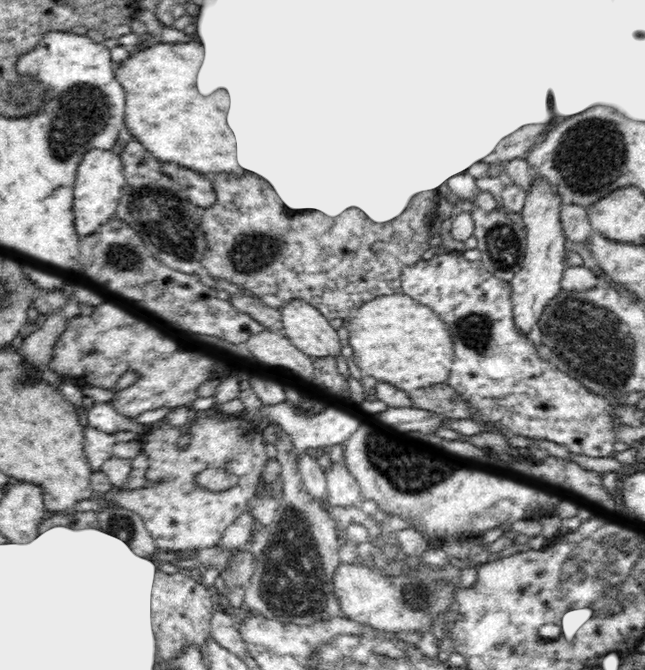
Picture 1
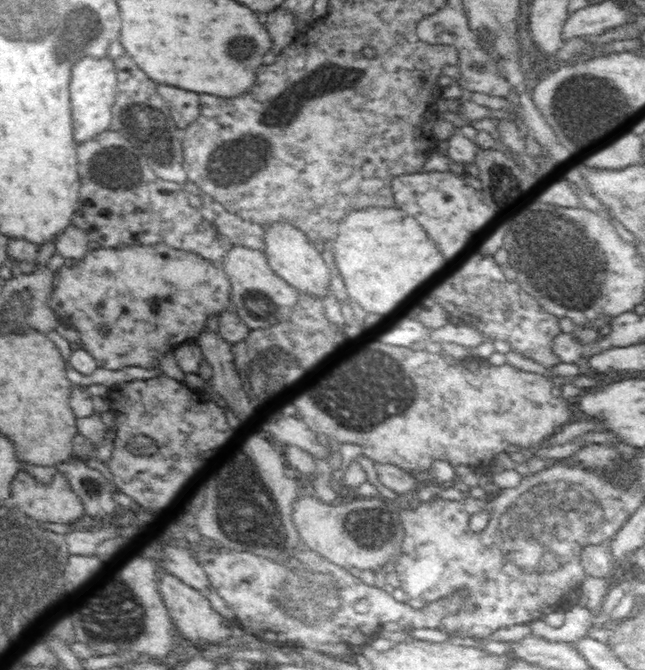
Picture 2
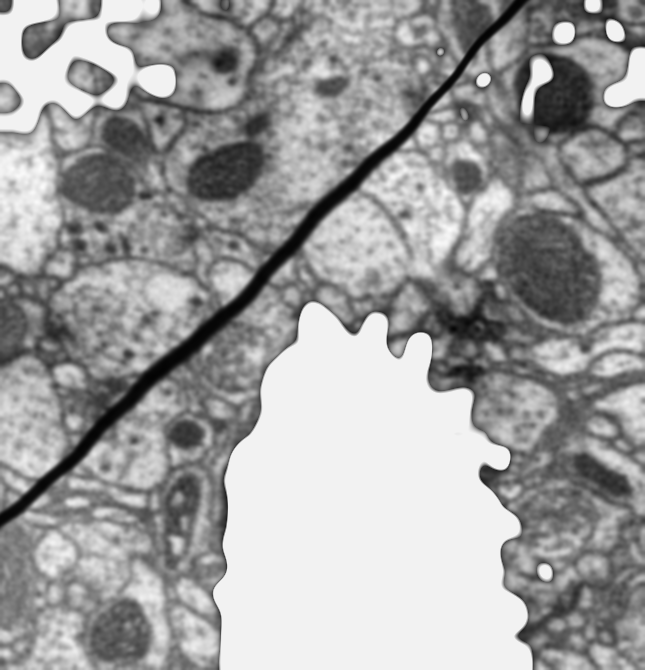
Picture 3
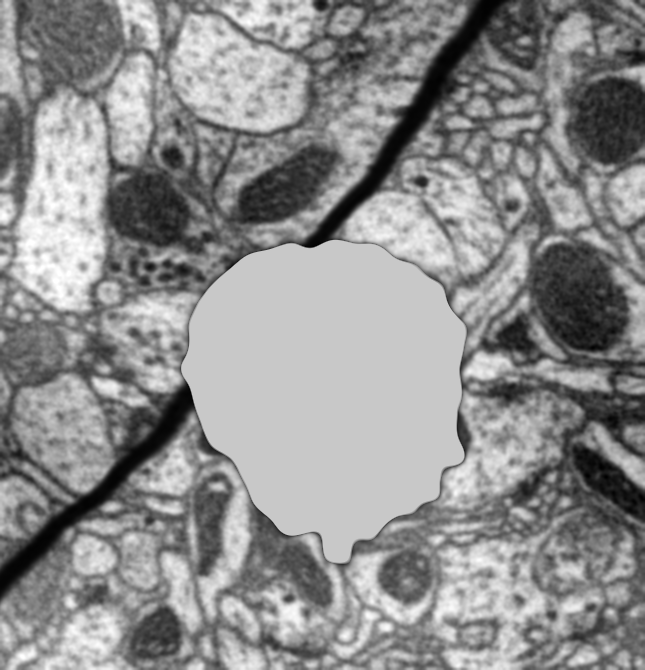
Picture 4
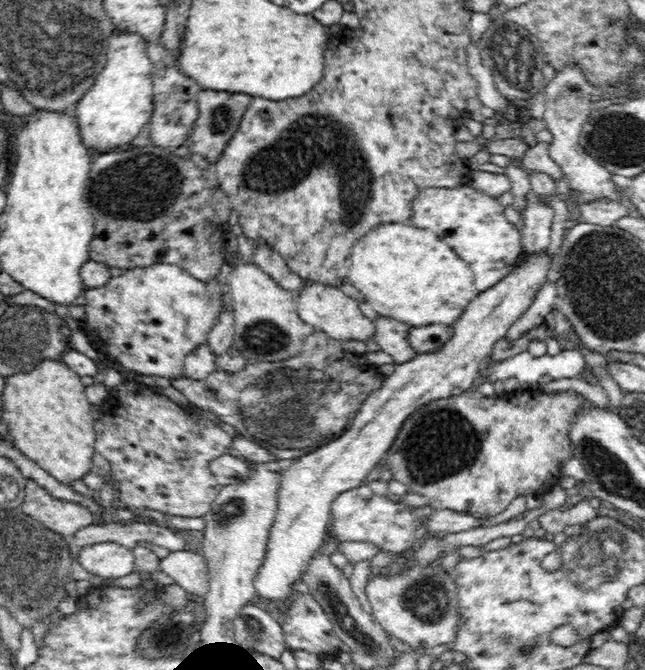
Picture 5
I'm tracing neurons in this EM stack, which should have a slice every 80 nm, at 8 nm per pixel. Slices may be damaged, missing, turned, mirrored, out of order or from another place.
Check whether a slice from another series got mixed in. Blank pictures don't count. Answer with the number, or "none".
none

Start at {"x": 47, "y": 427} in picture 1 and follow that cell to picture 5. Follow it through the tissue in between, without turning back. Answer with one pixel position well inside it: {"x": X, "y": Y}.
{"x": 50, "y": 416}

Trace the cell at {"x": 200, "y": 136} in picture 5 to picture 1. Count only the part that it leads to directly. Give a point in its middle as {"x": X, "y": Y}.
{"x": 198, "y": 188}

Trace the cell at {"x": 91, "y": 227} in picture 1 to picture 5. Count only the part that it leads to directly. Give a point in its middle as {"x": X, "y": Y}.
{"x": 114, "y": 108}

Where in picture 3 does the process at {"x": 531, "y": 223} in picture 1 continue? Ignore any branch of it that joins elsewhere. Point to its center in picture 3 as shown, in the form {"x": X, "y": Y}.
{"x": 498, "y": 199}

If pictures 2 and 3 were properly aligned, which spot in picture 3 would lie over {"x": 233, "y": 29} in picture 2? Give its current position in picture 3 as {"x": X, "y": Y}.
{"x": 214, "y": 43}

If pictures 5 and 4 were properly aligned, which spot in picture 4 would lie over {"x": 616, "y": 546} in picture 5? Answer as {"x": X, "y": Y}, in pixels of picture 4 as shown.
{"x": 591, "y": 544}

